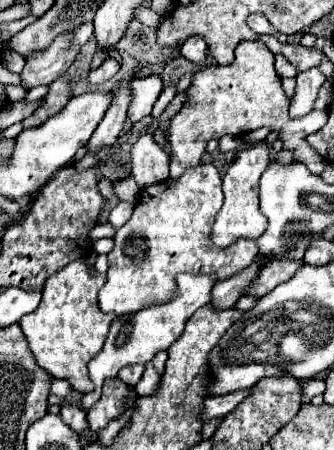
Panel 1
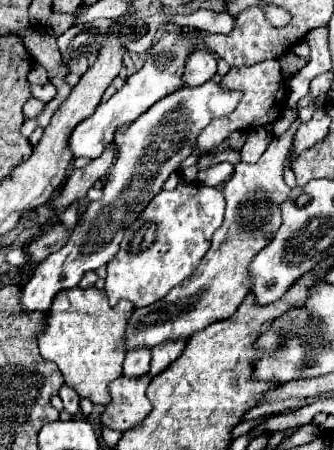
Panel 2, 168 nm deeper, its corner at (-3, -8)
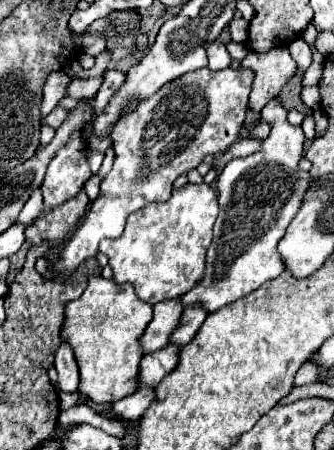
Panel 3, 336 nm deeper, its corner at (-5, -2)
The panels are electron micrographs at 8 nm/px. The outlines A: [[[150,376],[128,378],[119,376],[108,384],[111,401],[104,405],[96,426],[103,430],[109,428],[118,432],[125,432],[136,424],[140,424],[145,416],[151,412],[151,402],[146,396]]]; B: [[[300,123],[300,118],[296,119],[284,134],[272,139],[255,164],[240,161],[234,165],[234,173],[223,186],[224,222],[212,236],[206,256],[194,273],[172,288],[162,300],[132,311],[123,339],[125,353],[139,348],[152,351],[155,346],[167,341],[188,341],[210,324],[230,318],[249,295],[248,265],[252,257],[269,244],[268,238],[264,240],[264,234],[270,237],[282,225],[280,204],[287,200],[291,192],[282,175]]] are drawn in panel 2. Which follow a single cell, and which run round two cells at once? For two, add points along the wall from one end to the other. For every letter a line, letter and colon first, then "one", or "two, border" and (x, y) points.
A: one
B: one

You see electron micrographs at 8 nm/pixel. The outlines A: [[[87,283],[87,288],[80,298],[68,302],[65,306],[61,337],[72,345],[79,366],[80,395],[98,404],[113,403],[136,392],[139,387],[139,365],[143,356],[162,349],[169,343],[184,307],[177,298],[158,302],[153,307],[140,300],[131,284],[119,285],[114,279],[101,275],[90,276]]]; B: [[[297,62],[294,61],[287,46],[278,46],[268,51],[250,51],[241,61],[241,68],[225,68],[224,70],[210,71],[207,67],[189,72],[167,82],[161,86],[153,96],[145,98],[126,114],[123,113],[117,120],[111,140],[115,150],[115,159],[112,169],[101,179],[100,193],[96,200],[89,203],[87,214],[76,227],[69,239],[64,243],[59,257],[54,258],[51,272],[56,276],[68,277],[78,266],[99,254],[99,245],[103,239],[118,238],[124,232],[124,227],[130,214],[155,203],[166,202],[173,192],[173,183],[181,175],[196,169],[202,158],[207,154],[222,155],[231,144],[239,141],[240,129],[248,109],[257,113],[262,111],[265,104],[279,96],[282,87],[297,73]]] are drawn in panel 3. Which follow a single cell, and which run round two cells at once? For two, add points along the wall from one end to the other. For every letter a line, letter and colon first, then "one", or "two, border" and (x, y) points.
A: two, border (153, 307), (152, 317), (140, 337), (141, 346), (145, 353)
B: two, border (241, 67), (246, 67), (254, 72), (248, 95), (249, 108)

